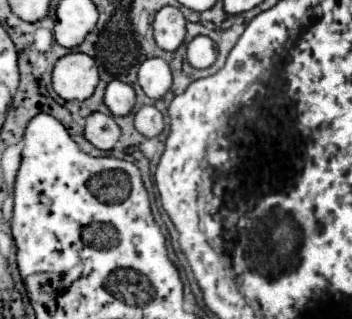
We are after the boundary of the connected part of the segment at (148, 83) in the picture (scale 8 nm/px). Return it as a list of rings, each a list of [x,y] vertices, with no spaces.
[[[162,58],[144,60],[138,70],[138,84],[146,96],[160,100],[172,84],[172,74],[170,74],[168,62]]]

